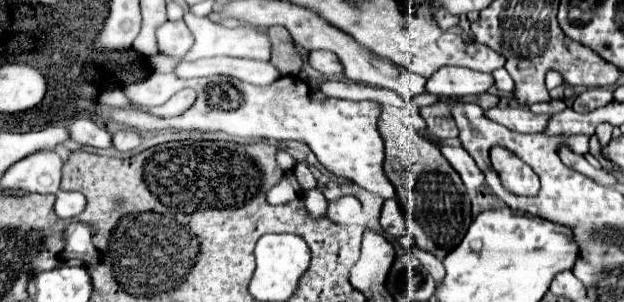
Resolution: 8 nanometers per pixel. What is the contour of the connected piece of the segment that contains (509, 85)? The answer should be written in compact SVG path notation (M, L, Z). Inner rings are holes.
M497 69L493 71L493 77L495 77L495 87L499 93L507 93L507 95L513 95L515 91L515 83L509 79L509 73L505 69Z

